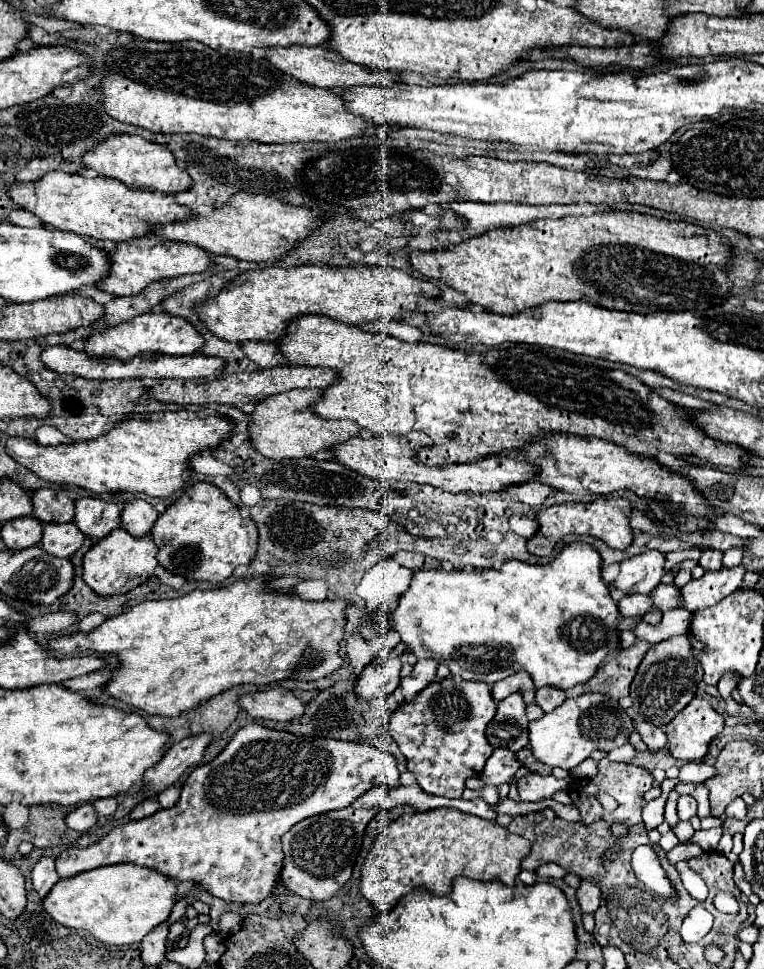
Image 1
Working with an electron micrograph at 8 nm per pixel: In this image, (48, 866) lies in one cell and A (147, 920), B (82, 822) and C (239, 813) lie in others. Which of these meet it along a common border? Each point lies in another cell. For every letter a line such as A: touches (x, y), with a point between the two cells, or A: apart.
A: touches (50, 889)
B: apart
C: touches (56, 869)

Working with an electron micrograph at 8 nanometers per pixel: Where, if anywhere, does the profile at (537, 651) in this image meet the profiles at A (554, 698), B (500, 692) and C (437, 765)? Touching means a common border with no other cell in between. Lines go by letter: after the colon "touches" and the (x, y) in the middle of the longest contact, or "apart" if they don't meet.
A: touches (552, 686)
B: touches (530, 677)
C: touches (471, 680)

